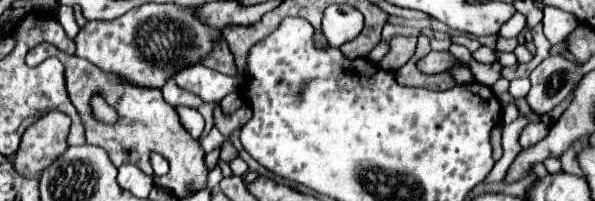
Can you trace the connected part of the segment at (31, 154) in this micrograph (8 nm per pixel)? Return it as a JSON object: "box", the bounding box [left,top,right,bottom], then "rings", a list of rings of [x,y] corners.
{"box":[17,112,69,178],"rings":[[[49,112],[41,120],[31,124],[29,130],[25,130],[21,146],[17,150],[17,174],[25,178],[39,178],[41,172],[49,168],[49,164],[61,158],[69,148],[69,126],[69,116],[61,112]]]}

